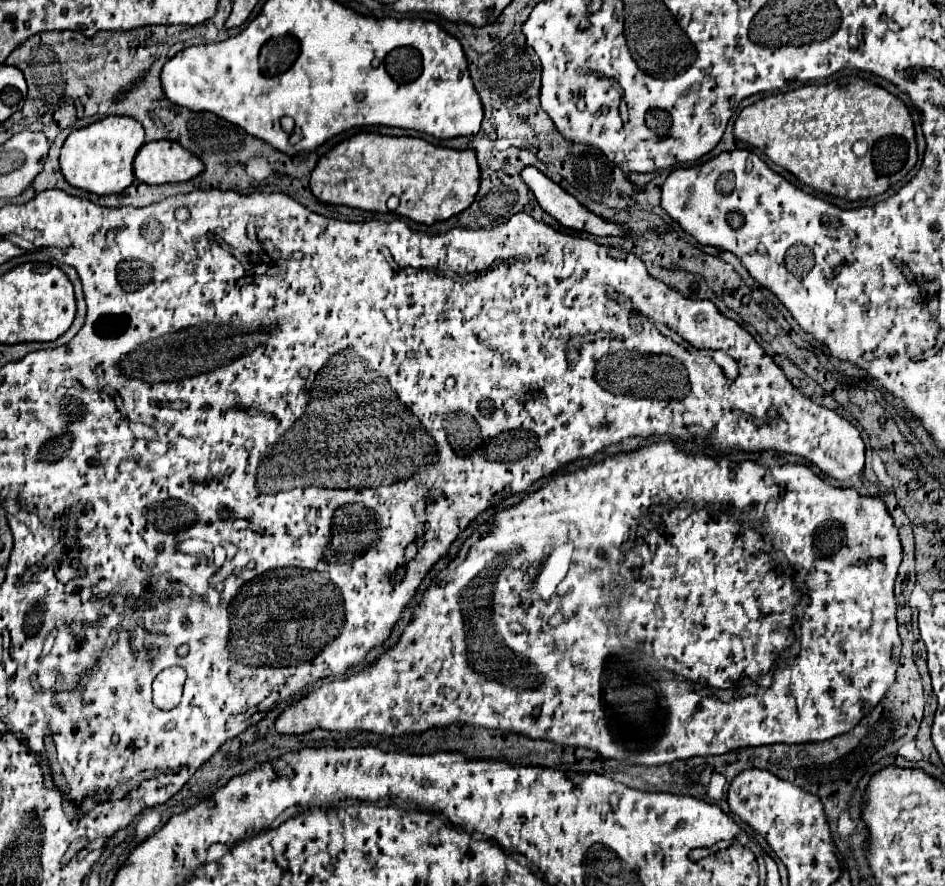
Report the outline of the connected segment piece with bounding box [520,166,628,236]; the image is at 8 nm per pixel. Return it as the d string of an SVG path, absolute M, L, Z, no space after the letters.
M526 166L520 172L520 178L530 188L530 192L536 196L540 208L548 212L552 218L556 218L564 228L588 232L594 236L624 236L628 230L606 222L586 210L574 196L570 196L566 190L562 190L556 182L552 182L548 176L544 176L538 168Z

